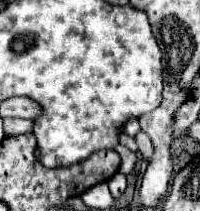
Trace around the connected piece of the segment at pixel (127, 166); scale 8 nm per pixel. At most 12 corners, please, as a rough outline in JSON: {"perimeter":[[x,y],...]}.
{"perimeter":[[121,144],[115,150],[121,156],[119,172],[127,176],[137,162],[135,152]]}

